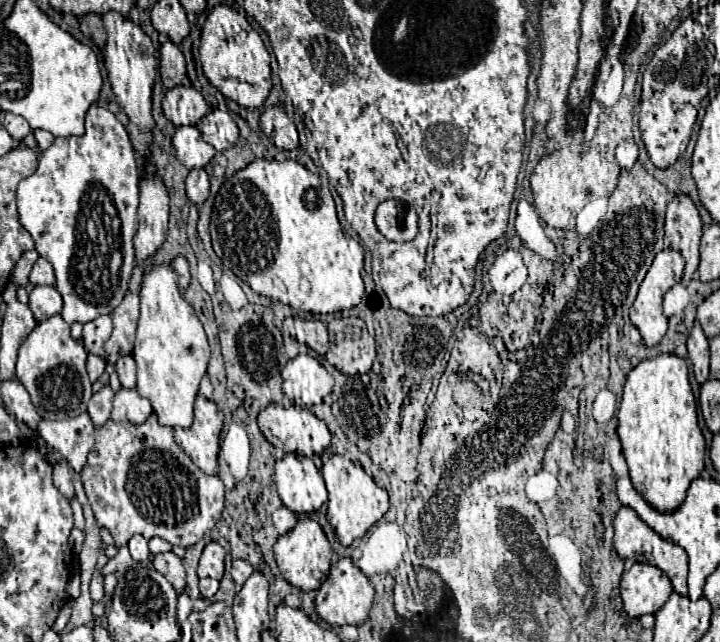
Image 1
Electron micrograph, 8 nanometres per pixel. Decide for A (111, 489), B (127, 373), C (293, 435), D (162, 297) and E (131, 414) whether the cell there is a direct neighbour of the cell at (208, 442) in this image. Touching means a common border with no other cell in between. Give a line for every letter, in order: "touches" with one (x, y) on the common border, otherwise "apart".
A: touches (189, 456)
B: apart
C: apart
D: touches (192, 418)
E: apart

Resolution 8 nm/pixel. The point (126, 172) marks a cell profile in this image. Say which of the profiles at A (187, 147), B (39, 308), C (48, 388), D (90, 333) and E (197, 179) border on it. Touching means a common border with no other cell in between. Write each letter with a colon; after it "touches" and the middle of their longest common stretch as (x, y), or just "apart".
A: apart
B: touches (61, 298)
C: touches (64, 320)
D: touches (97, 317)
E: apart

